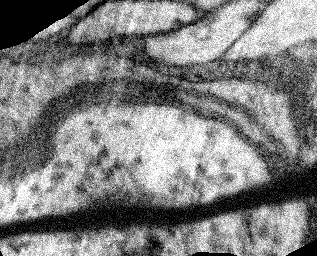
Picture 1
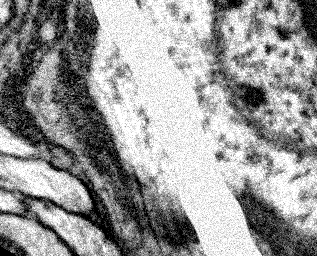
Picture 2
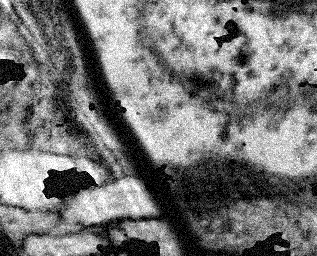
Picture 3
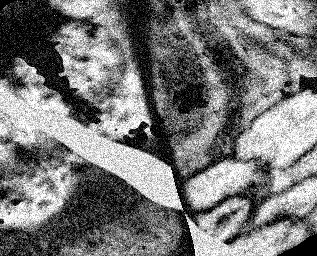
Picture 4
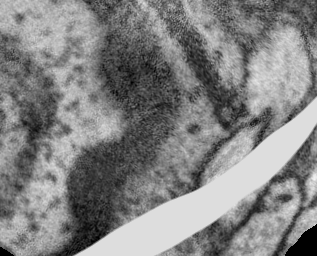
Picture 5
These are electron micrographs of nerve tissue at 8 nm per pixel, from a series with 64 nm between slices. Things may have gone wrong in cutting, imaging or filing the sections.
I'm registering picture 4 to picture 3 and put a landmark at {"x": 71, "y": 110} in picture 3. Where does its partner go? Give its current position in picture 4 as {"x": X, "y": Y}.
{"x": 246, "y": 69}

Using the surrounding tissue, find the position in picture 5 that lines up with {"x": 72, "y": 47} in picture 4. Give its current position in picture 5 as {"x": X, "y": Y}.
{"x": 10, "y": 93}

